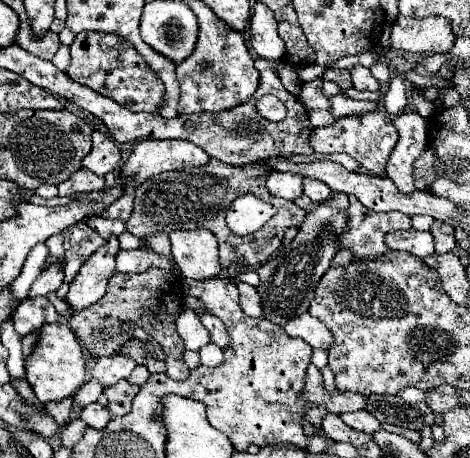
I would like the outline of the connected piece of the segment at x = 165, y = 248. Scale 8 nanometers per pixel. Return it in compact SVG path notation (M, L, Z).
M156 232L150 236L144 236L144 244L142 248L150 248L160 256L170 256L170 240L166 232Z

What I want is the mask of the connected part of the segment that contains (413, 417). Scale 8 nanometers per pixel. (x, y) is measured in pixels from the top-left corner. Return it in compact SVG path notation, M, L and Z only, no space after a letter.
M370 396L366 410L372 412L380 422L390 422L410 430L420 430L422 426L434 424L434 414L424 402L410 406L398 396Z

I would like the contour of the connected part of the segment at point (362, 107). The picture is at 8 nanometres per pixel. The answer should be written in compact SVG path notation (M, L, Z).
M336 94L336 96L332 96L332 98L330 98L330 104L332 104L330 114L332 114L334 118L346 118L346 116L352 116L352 114L362 116L362 114L366 114L366 112L374 112L376 106L378 106L378 102L360 102L360 100L348 98L346 94Z

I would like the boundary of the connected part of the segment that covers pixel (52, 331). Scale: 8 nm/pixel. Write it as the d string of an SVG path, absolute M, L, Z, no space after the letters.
M52 322L40 326L38 342L32 350L32 356L26 358L24 368L26 368L26 380L42 404L72 396L84 382L84 354L76 336L64 322Z

